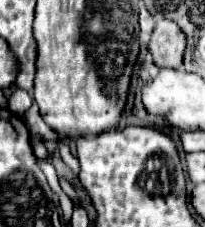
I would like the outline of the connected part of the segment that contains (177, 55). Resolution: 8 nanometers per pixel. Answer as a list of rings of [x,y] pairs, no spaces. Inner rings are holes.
[[[167,19],[159,21],[149,41],[149,53],[165,53],[165,55],[153,55],[155,65],[179,69],[183,63],[183,51],[185,51],[185,35],[179,29],[179,25]]]

